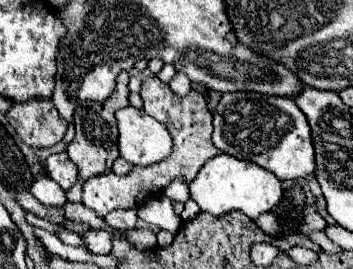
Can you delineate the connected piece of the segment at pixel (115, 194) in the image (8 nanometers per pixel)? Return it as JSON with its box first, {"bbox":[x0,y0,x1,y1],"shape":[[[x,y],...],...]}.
{"bbox":[82,78,220,218],"shape":[[[148,78],[142,82],[140,96],[144,100],[146,114],[150,114],[152,118],[156,118],[170,130],[172,140],[174,140],[174,150],[164,162],[144,166],[144,168],[140,166],[132,168],[132,172],[126,176],[116,176],[114,172],[108,172],[102,176],[88,178],[82,184],[82,204],[94,210],[102,218],[116,208],[134,208],[134,202],[142,204],[146,198],[156,196],[162,190],[166,190],[170,182],[176,178],[182,178],[186,184],[190,184],[196,178],[198,170],[204,166],[204,162],[220,154],[220,150],[212,144],[212,114],[208,112],[206,98],[202,92],[192,90],[188,96],[182,98],[182,96],[172,94],[170,86],[164,84],[162,80]]]}

